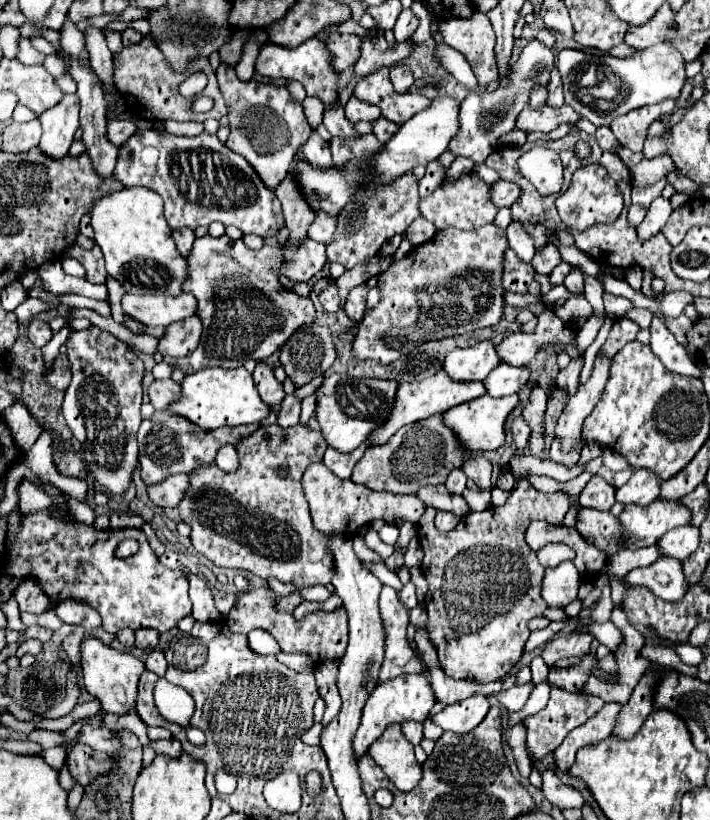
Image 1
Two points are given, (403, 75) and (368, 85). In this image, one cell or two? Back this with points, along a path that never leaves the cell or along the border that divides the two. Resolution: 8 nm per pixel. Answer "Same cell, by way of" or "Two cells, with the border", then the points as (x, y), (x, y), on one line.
Two cells, with the border (390, 67), (390, 79), (393, 83), (394, 89), (398, 93), (405, 93), (413, 89)

